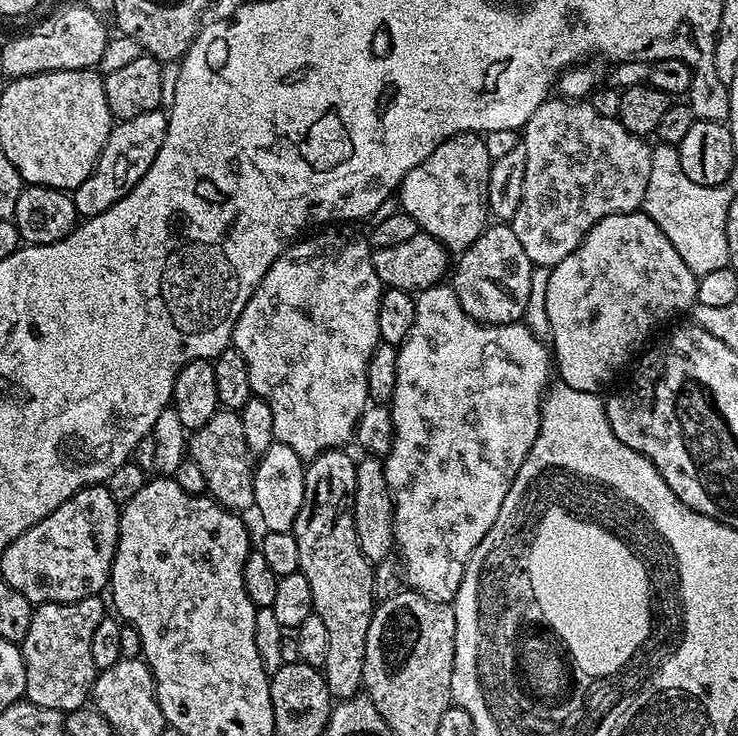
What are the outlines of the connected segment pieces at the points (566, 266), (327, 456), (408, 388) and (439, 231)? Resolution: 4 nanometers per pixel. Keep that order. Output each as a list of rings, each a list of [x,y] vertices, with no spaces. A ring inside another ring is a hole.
[[[643,210],[610,214],[606,218],[602,218],[602,222],[598,222],[588,231],[583,242],[566,258],[562,258],[562,262],[558,262],[555,268],[551,269],[548,274],[546,314],[550,318],[550,330],[552,331],[550,348],[554,353],[555,371],[556,368],[560,371],[559,379],[571,391],[591,392],[593,394],[599,393],[600,384],[606,383],[632,355],[635,357],[637,353],[645,347],[644,339],[646,339],[663,320],[670,319],[675,312],[687,313],[689,309],[691,309],[692,305],[696,303],[697,279],[698,277],[686,266],[686,262],[682,262],[682,258],[678,258],[678,250],[674,250],[670,238],[666,238],[666,234],[662,234],[662,230]]]
[[[333,450],[318,454],[307,461],[304,469],[304,501],[302,510],[292,527],[292,536],[298,542],[298,562],[300,573],[310,582],[312,610],[326,625],[330,639],[326,649],[326,662],[322,669],[328,692],[337,701],[349,700],[361,691],[364,683],[364,655],[366,654],[366,630],[370,630],[374,611],[374,564],[367,560],[359,549],[358,535],[352,507],[355,502],[355,474],[357,461],[347,456],[347,451]]]
[[[441,282],[433,288],[423,288],[415,293],[416,309],[414,324],[410,326],[410,334],[399,344],[396,350],[398,372],[394,378],[394,394],[390,401],[392,413],[392,449],[383,457],[385,478],[392,492],[393,534],[395,551],[402,565],[402,576],[407,587],[413,592],[437,600],[443,604],[455,601],[458,586],[464,577],[468,559],[478,546],[478,542],[487,540],[490,526],[498,518],[498,510],[502,510],[502,502],[526,458],[526,454],[534,446],[534,438],[538,438],[540,429],[540,406],[544,393],[549,387],[548,368],[550,372],[550,352],[545,343],[536,339],[528,325],[523,322],[514,324],[479,324],[462,306],[456,297],[451,283]]]
[[[460,132],[444,140],[414,170],[405,174],[398,189],[402,211],[414,218],[417,229],[433,236],[449,253],[459,254],[471,246],[486,227],[490,213],[486,207],[488,179],[493,157],[488,156],[485,137],[474,132]]]

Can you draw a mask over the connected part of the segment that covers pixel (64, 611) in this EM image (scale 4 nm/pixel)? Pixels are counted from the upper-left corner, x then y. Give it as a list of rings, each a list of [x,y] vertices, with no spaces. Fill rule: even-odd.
[[[95,595],[65,604],[35,605],[19,645],[26,678],[24,696],[31,704],[67,714],[89,703],[98,671],[94,658],[90,658],[90,638],[94,638],[94,629],[106,614],[106,604],[104,608],[100,599]]]

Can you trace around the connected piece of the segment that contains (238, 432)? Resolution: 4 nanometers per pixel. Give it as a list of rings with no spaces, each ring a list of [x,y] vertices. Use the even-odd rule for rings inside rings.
[[[217,410],[214,418],[206,426],[195,429],[187,437],[186,452],[191,460],[202,470],[206,478],[206,492],[231,512],[244,514],[254,505],[254,486],[252,485],[253,461],[242,435],[242,418],[236,410]]]

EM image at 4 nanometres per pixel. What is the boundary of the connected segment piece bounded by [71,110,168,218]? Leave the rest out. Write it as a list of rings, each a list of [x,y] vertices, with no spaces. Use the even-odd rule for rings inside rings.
[[[160,110],[113,123],[112,132],[106,138],[106,146],[102,146],[102,154],[98,154],[94,170],[86,178],[86,182],[82,182],[71,193],[71,198],[76,204],[77,217],[97,216],[118,203],[144,177],[146,170],[150,170],[166,138],[167,129],[167,115]]]

